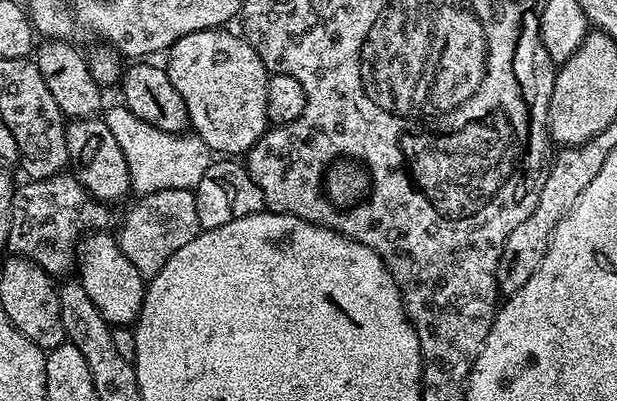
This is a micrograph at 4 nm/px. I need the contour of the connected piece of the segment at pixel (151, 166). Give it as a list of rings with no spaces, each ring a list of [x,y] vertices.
[[[131,114],[125,119],[109,118],[107,124],[118,145],[122,145],[126,165],[132,174],[132,187],[138,189],[140,195],[149,195],[162,189],[195,189],[198,181],[202,181],[202,173],[206,173],[206,169],[214,162],[213,152],[209,151],[208,146],[195,133],[163,131]]]

